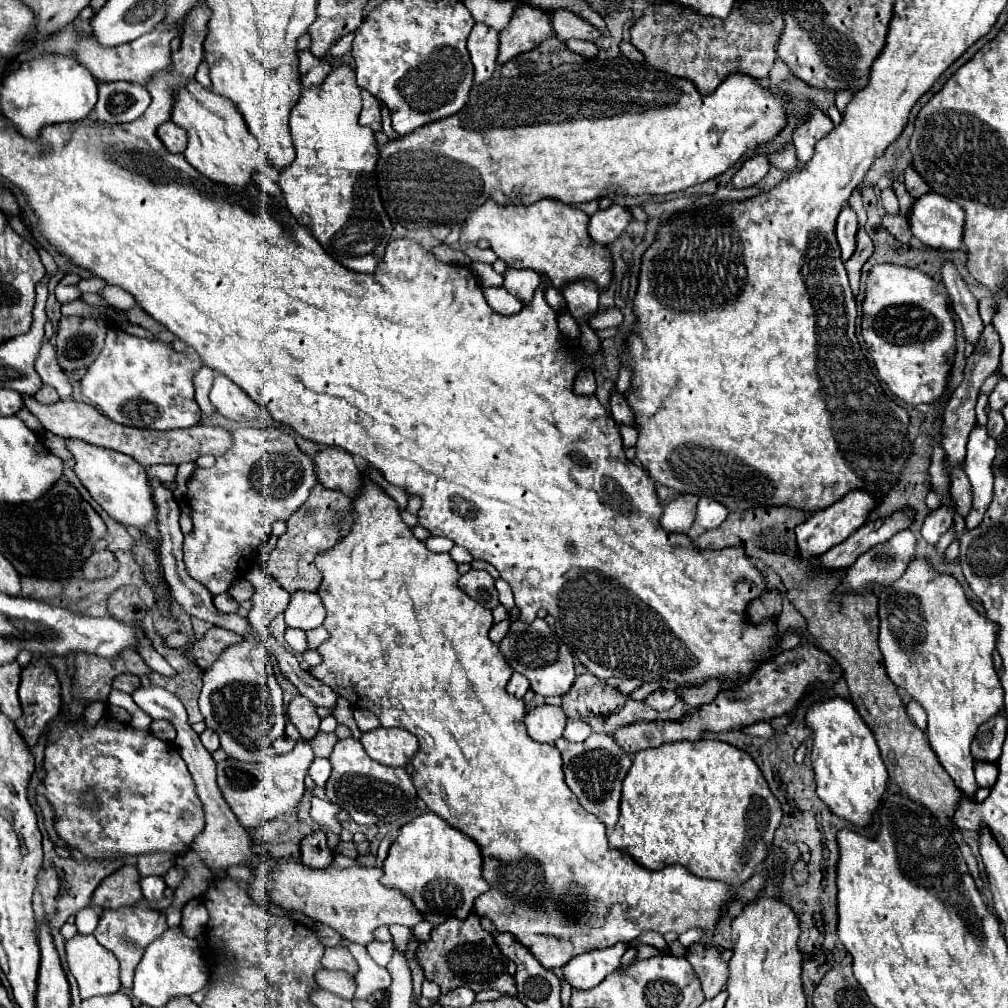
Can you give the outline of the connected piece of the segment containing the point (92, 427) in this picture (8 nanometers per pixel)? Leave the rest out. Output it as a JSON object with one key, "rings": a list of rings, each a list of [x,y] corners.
{"rings":[[[25,397],[25,407],[43,423],[43,427],[55,435],[61,435],[65,439],[81,439],[89,445],[95,447],[105,447],[113,449],[119,453],[125,453],[133,457],[137,463],[143,467],[159,465],[159,463],[185,463],[185,461],[195,461],[199,455],[221,455],[225,449],[229,449],[229,431],[221,427],[205,427],[205,425],[195,425],[189,429],[173,429],[173,431],[151,431],[151,429],[135,429],[135,427],[125,427],[117,425],[105,415],[101,415],[95,407],[79,401],[57,401],[53,405],[41,405],[33,397],[31,401]]]}

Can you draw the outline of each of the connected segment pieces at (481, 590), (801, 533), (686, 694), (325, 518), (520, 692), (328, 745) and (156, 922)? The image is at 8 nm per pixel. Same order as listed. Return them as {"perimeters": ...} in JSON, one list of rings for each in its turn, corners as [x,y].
{"perimeters":[[[[475,571],[461,575],[459,587],[477,603],[481,603],[487,609],[495,609],[499,605],[499,595],[495,589],[495,579],[487,571]]],[[[851,491],[849,495],[845,495],[845,499],[833,503],[833,507],[827,507],[825,511],[817,511],[817,515],[807,517],[807,521],[795,527],[797,557],[801,561],[815,559],[829,551],[831,547],[843,543],[853,531],[857,531],[865,523],[869,511],[873,511],[873,495],[865,495],[865,491]]],[[[710,679],[701,686],[685,689],[681,695],[682,699],[691,709],[699,708],[701,705],[711,703],[716,695],[721,691],[723,681]]],[[[317,483],[317,487],[313,487],[313,495],[309,495],[309,503],[305,503],[301,511],[295,511],[287,519],[287,531],[279,537],[277,547],[271,551],[269,559],[256,565],[273,575],[289,593],[299,589],[317,591],[323,579],[321,571],[315,565],[319,551],[333,549],[345,535],[349,535],[355,517],[357,513],[353,511],[353,499],[341,495],[341,491],[329,491],[327,487],[321,487],[321,483]]],[[[513,673],[507,683],[507,693],[513,697],[523,697],[527,689],[529,689],[529,681],[521,673]]],[[[317,733],[311,741],[307,741],[309,745],[311,745],[311,749],[313,749],[313,753],[315,753],[315,757],[329,757],[331,755],[331,751],[333,751],[333,747],[335,747],[335,743],[337,743],[337,737],[335,737],[335,733]]],[[[131,906],[120,907],[115,911],[103,911],[103,915],[99,919],[99,925],[97,925],[97,931],[93,935],[99,939],[99,943],[105,949],[109,949],[119,959],[121,987],[125,989],[125,993],[129,993],[131,987],[133,987],[135,967],[139,963],[139,949],[145,949],[167,928],[165,915],[151,909],[140,909],[137,906]]]]}

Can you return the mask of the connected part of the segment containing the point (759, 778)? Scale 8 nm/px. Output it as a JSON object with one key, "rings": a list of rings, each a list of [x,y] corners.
{"rings":[[[701,739],[695,743],[677,741],[633,755],[633,765],[623,781],[621,815],[609,833],[609,847],[629,853],[647,869],[661,869],[677,863],[687,867],[695,877],[737,887],[765,861],[781,817],[779,799],[769,791],[763,773],[745,751],[717,739]]]}

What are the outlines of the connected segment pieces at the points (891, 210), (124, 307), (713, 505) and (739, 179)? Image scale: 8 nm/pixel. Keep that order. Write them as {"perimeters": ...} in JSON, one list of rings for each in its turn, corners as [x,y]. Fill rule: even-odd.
{"perimeters":[[[[883,189],[881,191],[881,201],[883,201],[885,213],[889,213],[889,215],[897,215],[899,213],[899,203],[897,203],[897,197],[895,197],[893,189]]],[[[105,287],[103,291],[103,297],[107,299],[107,303],[119,311],[129,311],[135,307],[135,299],[133,295],[129,295],[127,291],[121,291],[119,287]]],[[[699,499],[697,503],[697,519],[695,523],[701,525],[703,529],[717,529],[729,511],[725,511],[725,507],[721,507],[721,503],[713,501],[713,499]]],[[[757,155],[757,157],[747,159],[747,161],[741,165],[741,169],[733,175],[731,183],[733,183],[735,187],[739,187],[739,189],[741,189],[741,187],[751,187],[751,185],[759,183],[759,181],[767,175],[767,171],[769,171],[769,161],[767,161],[767,157]]]]}

